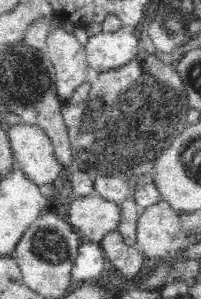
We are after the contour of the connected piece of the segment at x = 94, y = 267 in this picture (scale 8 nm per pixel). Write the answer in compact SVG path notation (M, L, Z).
M79 239L77 257L75 257L73 269L71 269L73 282L83 281L87 283L89 279L99 278L108 266L109 263L105 261L99 243Z

